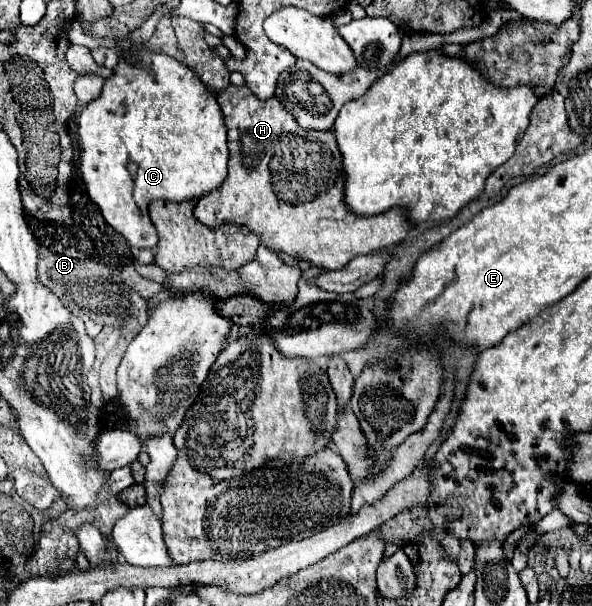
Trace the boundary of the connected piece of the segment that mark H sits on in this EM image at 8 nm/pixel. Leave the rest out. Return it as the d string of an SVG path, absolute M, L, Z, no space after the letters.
M228 85L224 91L216 95L216 101L224 115L224 125L228 129L228 175L222 185L208 195L200 197L194 209L194 215L208 227L216 227L222 223L238 223L246 225L254 231L266 247L272 247L276 253L302 255L302 259L312 265L320 265L324 269L340 269L348 265L354 257L376 253L386 247L398 245L414 223L408 219L402 207L390 209L380 215L362 217L348 209L344 203L344 183L346 175L342 169L342 153L336 143L334 131L316 131L302 129L294 123L294 115L286 111L286 107L276 99L258 99L246 85Z

